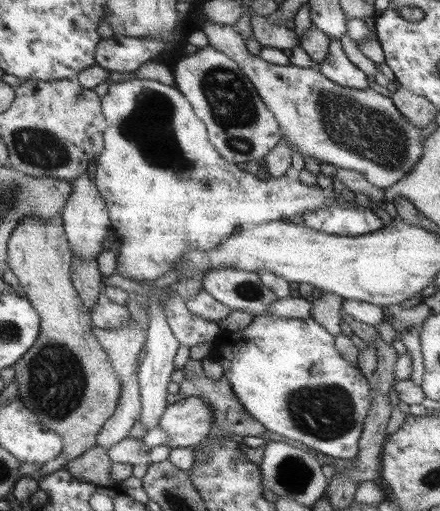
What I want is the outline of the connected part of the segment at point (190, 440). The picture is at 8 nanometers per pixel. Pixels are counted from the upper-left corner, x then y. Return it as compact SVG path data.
M197 397L168 404L160 419L159 427L167 433L168 448L191 448L206 441L211 431L211 411Z

